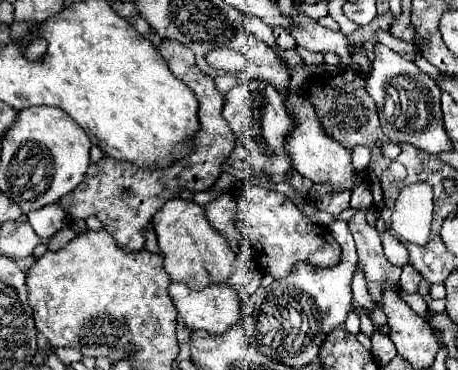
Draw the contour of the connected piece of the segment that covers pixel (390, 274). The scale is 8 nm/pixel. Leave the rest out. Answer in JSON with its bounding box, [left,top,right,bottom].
[349,210,401,304]

